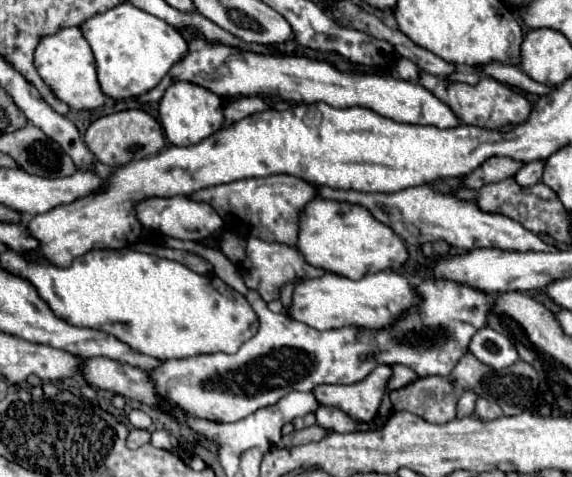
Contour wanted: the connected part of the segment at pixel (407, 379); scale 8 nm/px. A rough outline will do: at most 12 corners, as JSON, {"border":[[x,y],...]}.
{"border":[[391,365],[393,377],[387,385],[391,391],[407,387],[417,373],[405,365]]}

